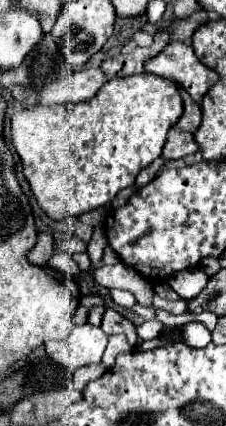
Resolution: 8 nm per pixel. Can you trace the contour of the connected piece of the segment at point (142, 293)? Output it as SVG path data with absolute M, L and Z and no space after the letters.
M118 262L114 266L104 266L94 270L94 280L96 284L104 286L104 288L122 288L128 290L136 296L136 302L140 306L152 308L152 296L154 290L150 286L150 282L146 278L142 278L134 268L128 268L126 264Z

